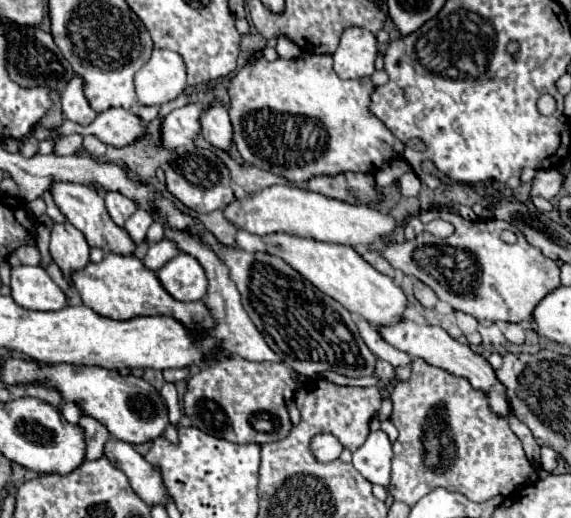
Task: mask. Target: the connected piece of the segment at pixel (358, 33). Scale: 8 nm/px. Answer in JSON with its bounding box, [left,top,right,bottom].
[333,27,377,79]

